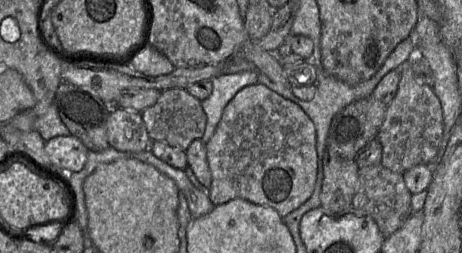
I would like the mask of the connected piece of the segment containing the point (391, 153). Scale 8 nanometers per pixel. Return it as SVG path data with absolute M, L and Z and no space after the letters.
M406 62L399 69L401 78L398 90L392 101L387 105L385 117L377 135L382 146L380 164L400 174L419 164L427 164L432 169L432 164L437 159L443 138L444 125L442 107L432 87L416 81L409 63Z

